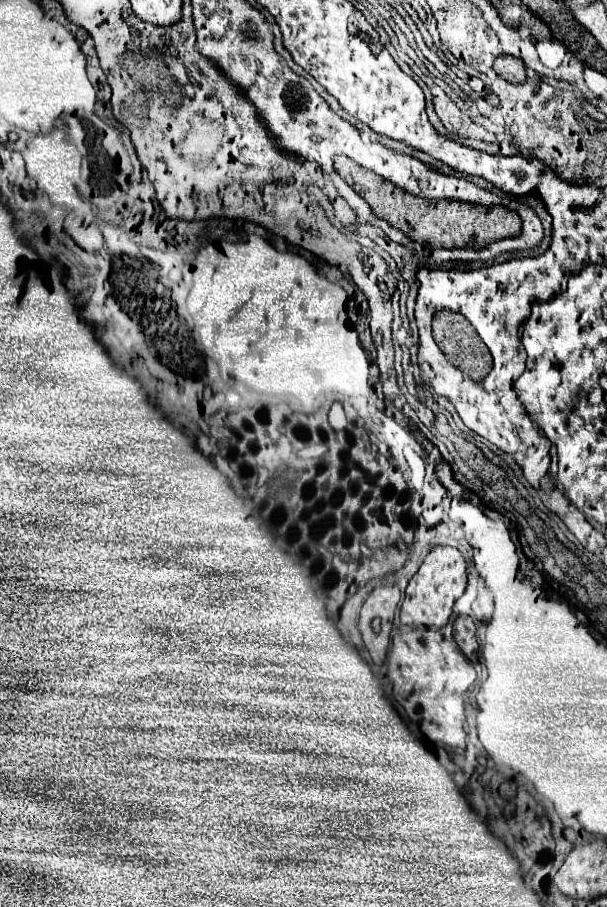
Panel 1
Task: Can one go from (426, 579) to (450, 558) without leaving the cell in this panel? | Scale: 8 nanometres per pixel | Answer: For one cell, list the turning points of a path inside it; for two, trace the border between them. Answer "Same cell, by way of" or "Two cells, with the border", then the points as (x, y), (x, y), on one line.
Same cell, by way of (428, 571)

